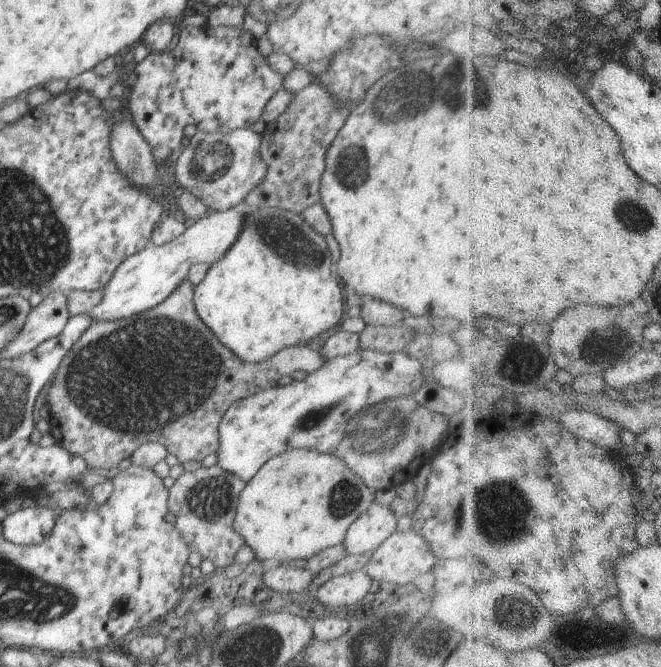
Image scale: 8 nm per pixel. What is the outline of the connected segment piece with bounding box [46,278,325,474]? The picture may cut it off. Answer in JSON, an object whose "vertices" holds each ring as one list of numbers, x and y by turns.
{"vertices":[[184,278,179,286,155,308,145,311,137,316,126,318,120,321,94,321,88,326,88,329,76,340,71,352,62,360,57,371,56,378,52,380,52,386,48,388,46,394,47,401,51,404,50,416,50,432,67,452,82,456,92,471,111,474,116,466,123,459,129,458,136,450,137,445,148,443,150,440,164,445,167,448,167,453,171,453,178,459,178,464,190,461,203,461,206,456,214,454,219,448,219,425,223,420,224,414,228,408,232,407,238,400,253,396,258,392,269,387,274,387,284,376,291,376,295,371,307,373,315,372,321,368,325,361,321,355,312,350,306,343,296,344,283,350,280,350,278,356,282,356,280,360,266,360,262,363,248,363,242,361,238,356,235,356,224,344,221,344,217,337,204,325,204,322,198,317,195,305,193,304,193,288,188,278]]}

